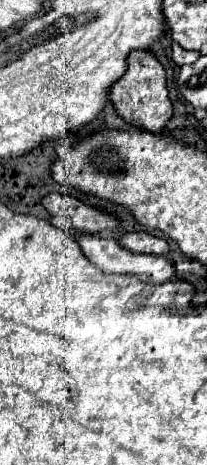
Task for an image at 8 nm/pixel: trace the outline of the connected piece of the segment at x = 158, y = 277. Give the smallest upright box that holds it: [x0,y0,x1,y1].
[77,236,175,284]

